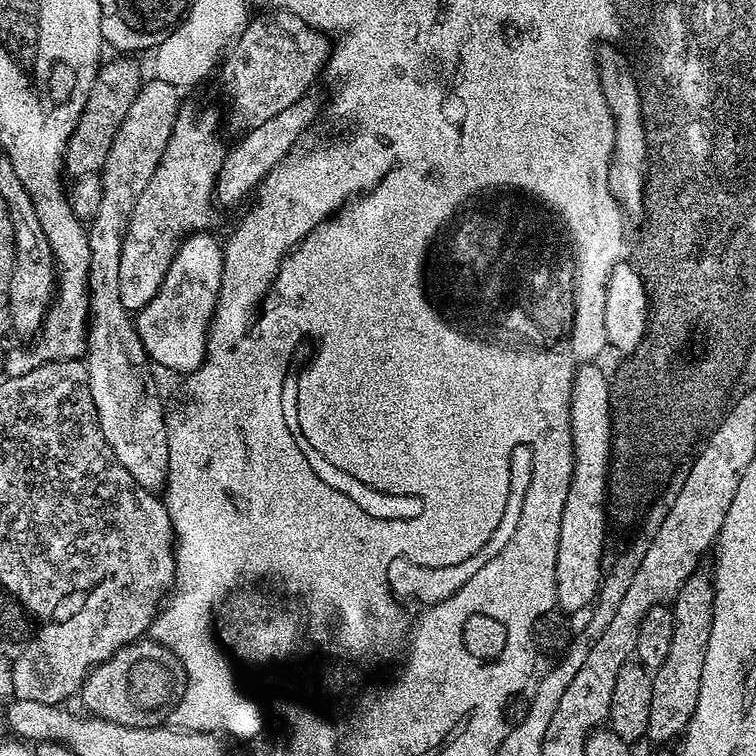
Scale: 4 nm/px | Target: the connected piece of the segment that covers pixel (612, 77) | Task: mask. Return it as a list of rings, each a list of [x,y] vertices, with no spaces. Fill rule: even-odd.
[[[608,52],[599,57],[598,67],[600,81],[603,86],[606,100],[616,122],[616,151],[612,154],[610,166],[610,190],[615,194],[616,200],[629,212],[639,212],[644,207],[646,195],[646,177],[649,175],[648,160],[650,164],[650,149],[646,135],[646,117],[641,105],[641,90],[634,75],[633,69],[628,69],[630,60],[620,52]]]

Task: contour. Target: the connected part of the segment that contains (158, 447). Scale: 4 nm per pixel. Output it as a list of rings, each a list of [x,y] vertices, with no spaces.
[[[149,79],[141,83],[138,98],[126,114],[126,122],[114,136],[114,146],[100,174],[103,186],[101,205],[90,221],[88,241],[91,262],[88,271],[90,299],[90,327],[88,330],[88,385],[94,398],[98,422],[110,450],[126,466],[130,478],[146,491],[159,493],[168,483],[170,450],[168,449],[168,420],[164,404],[160,401],[160,388],[156,385],[154,365],[142,346],[133,317],[124,309],[120,297],[118,262],[122,258],[122,242],[134,214],[142,190],[150,186],[158,162],[162,162],[166,142],[182,107],[181,89],[169,82]]]

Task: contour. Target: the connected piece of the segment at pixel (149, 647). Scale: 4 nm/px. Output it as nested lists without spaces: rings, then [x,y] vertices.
[[[141,638],[97,664],[80,686],[78,700],[101,722],[123,728],[156,730],[172,712],[176,699],[186,688],[184,667],[176,655],[151,638]]]

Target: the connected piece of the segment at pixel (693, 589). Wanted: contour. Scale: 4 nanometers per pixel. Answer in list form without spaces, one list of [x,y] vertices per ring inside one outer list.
[[[711,575],[691,576],[682,586],[670,607],[674,620],[674,638],[670,654],[662,666],[652,672],[650,694],[650,723],[652,736],[657,740],[684,735],[685,722],[694,718],[698,706],[698,690],[702,690],[702,666],[706,662],[706,646],[710,646],[710,626],[714,618],[716,586]]]

